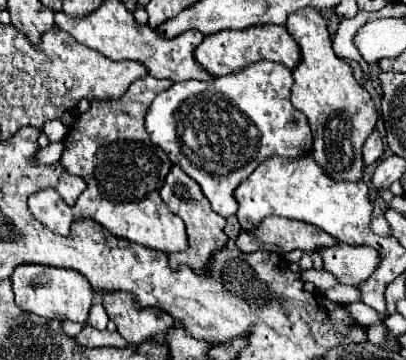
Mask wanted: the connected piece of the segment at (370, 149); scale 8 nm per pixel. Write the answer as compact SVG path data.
M374 129L372 135L370 135L370 137L366 139L366 143L364 143L364 149L362 149L362 153L364 153L364 163L366 163L366 165L376 163L376 161L380 159L382 151L384 151L384 147L382 147L382 137L380 137L378 129Z

